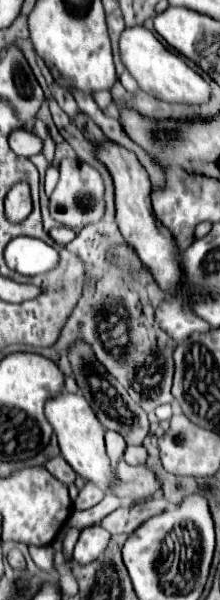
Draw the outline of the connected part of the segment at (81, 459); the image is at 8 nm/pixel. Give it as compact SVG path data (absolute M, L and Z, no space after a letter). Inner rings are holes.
M61 390L55 398L49 398L49 402L45 404L45 416L57 434L61 456L67 460L67 464L79 476L91 480L95 486L101 484L101 488L109 494L111 492L109 482L113 482L113 470L109 466L105 442L103 442L105 428L93 414L89 402L85 402L85 398L81 398L81 394L71 394L67 390Z

